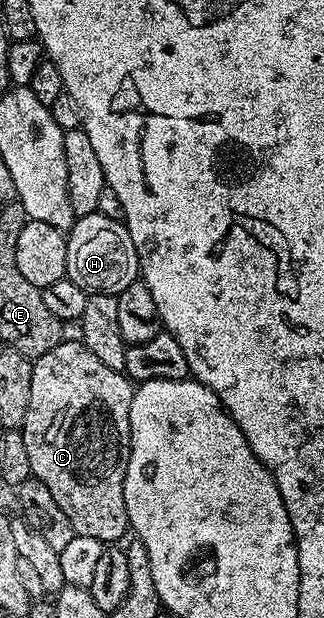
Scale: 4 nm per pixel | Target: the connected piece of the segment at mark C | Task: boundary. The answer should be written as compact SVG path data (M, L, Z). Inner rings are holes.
M62 341L33 362L31 400L20 428L23 444L27 444L27 457L31 459L32 477L51 488L51 496L55 496L67 520L71 520L74 534L95 536L95 540L106 544L114 544L130 529L127 504L123 504L123 480L129 463L129 417L134 389L134 383L122 371L107 368L84 342Z

